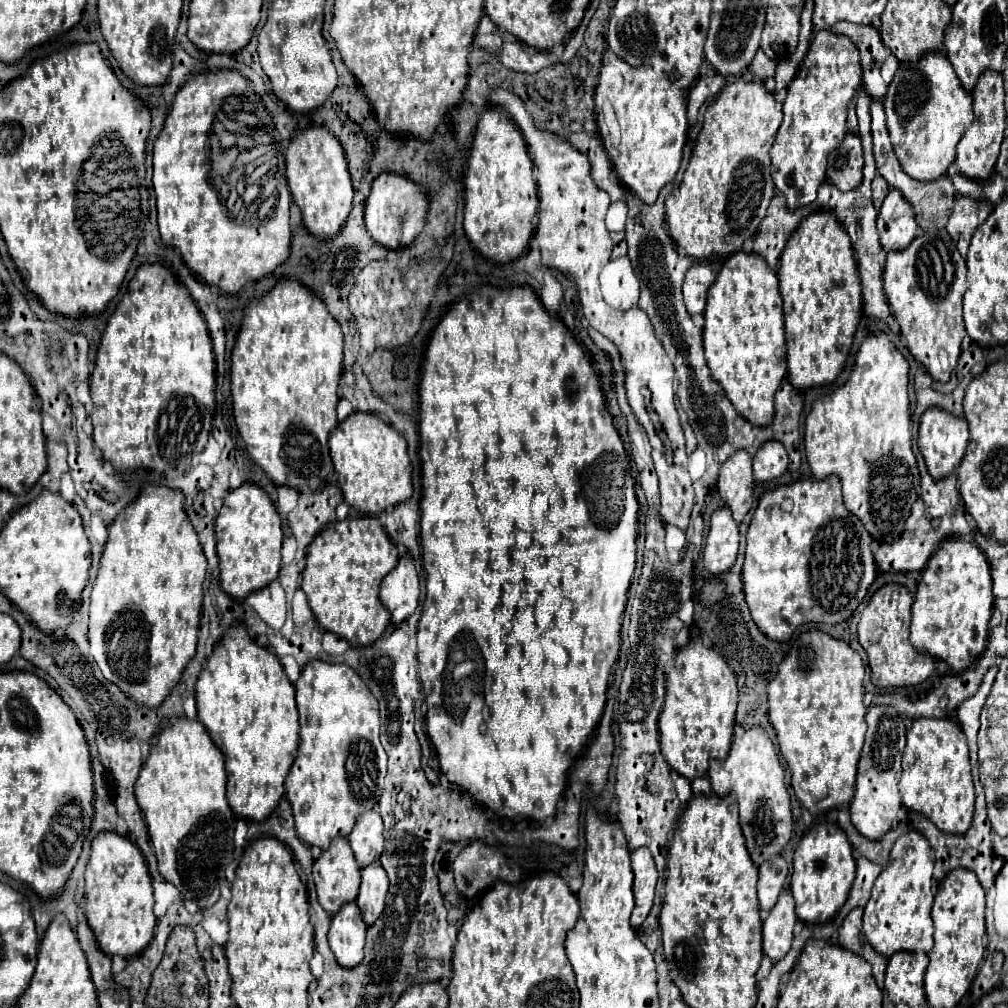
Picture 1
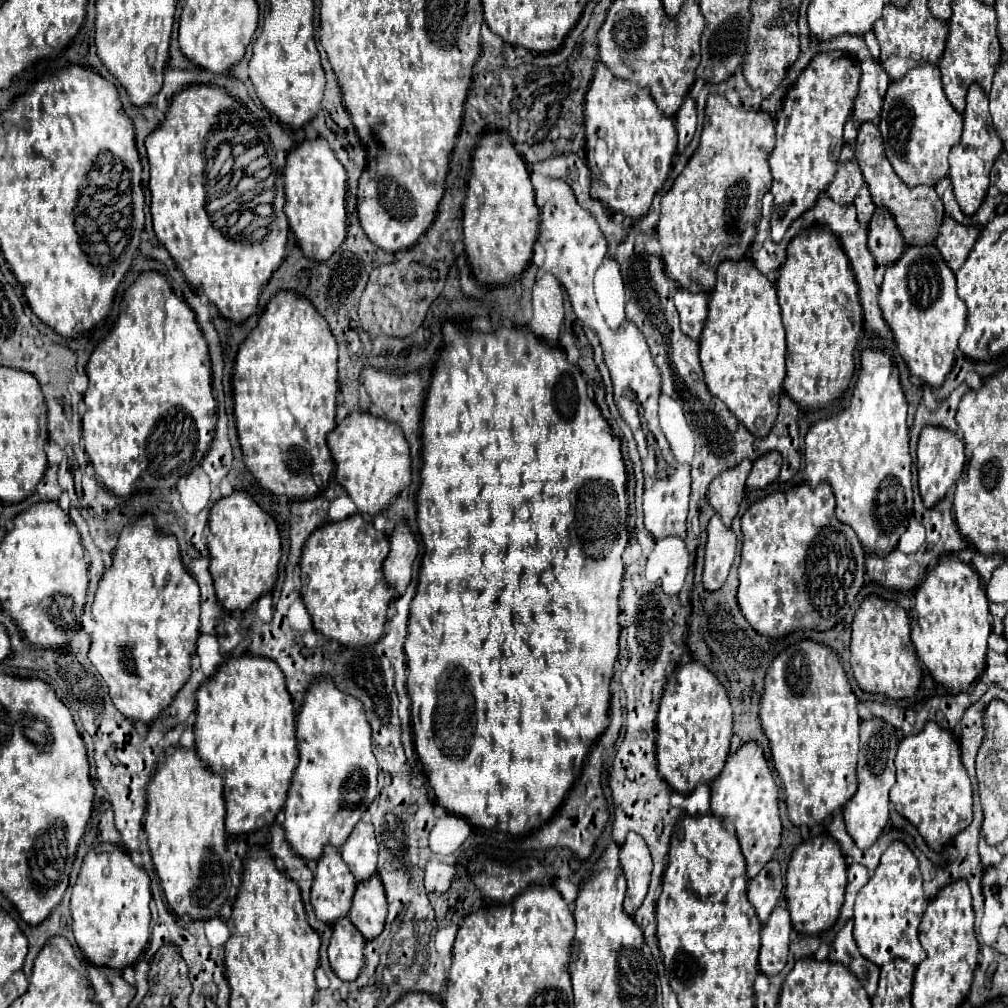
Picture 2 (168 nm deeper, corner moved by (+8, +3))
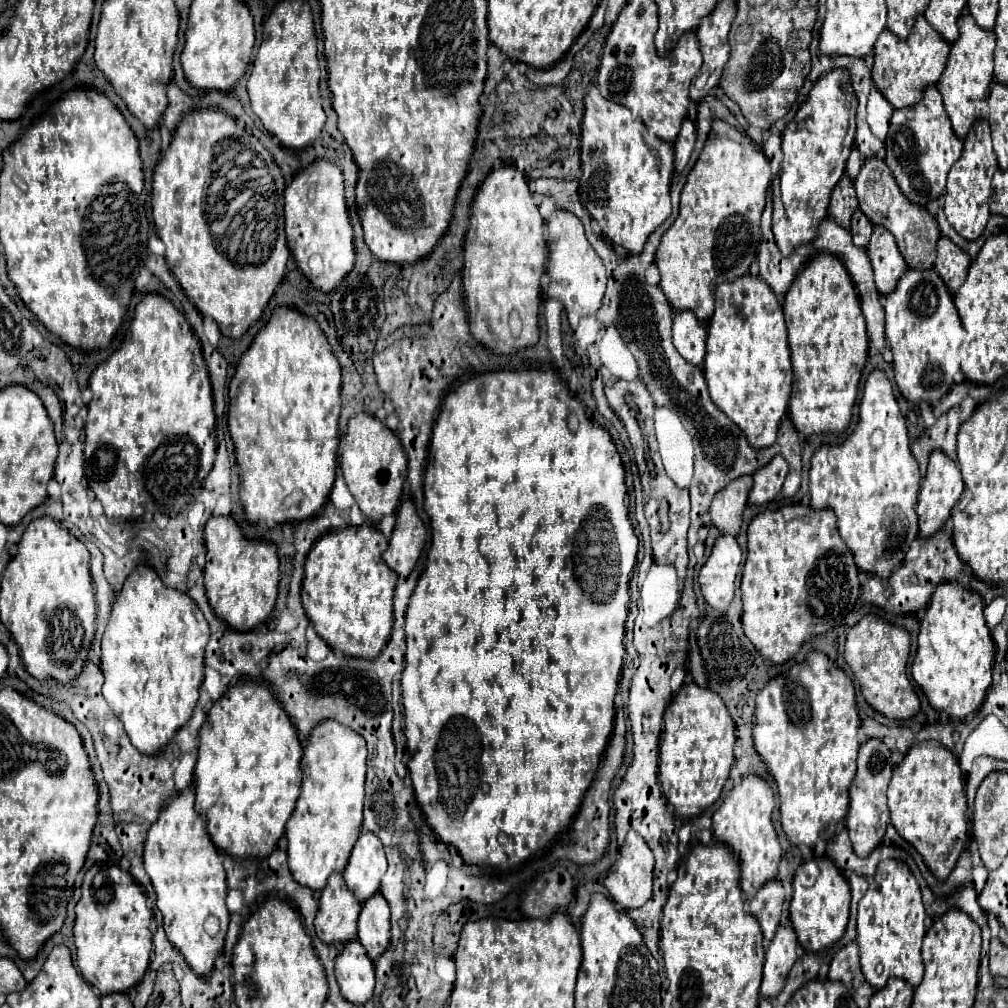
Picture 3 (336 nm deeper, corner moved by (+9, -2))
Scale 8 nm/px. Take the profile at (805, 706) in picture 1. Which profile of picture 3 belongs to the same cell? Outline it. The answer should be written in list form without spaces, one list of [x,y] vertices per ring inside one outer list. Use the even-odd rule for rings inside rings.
[[[812,652],[802,664],[796,664],[786,674],[772,678],[756,696],[754,744],[768,766],[768,772],[778,784],[780,822],[794,846],[814,846],[818,840],[830,840],[836,824],[848,812],[848,788],[856,778],[858,757],[858,728],[860,716],[856,694],[850,678],[826,654]]]

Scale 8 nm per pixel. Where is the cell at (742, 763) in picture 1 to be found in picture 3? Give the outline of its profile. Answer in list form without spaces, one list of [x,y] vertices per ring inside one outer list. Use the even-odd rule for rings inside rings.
[[[750,772],[742,776],[742,780],[726,794],[722,806],[712,816],[712,832],[714,836],[728,844],[742,862],[742,876],[740,876],[740,888],[746,894],[746,898],[752,898],[756,890],[766,884],[768,880],[776,878],[778,874],[778,862],[780,862],[780,842],[772,826],[772,810],[774,810],[774,792],[762,776]]]

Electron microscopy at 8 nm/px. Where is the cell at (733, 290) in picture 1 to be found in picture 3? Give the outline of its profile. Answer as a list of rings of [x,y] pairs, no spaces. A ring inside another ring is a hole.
[[[752,274],[736,278],[734,282],[720,284],[714,292],[714,298],[716,308],[708,322],[706,358],[702,366],[710,398],[746,434],[748,442],[754,448],[768,448],[776,440],[780,418],[786,414],[788,398],[792,392],[792,366],[782,306],[770,286],[762,278]]]

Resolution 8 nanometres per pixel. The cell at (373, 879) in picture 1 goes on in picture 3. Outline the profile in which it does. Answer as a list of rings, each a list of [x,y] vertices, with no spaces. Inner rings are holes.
[[[374,894],[362,902],[358,918],[358,940],[366,948],[370,960],[376,960],[390,942],[390,906],[382,894]]]

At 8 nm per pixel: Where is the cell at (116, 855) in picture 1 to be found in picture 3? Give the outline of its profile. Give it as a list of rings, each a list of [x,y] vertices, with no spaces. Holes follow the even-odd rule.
[[[94,864],[88,868],[82,882],[82,896],[76,904],[74,944],[78,972],[100,994],[126,992],[142,982],[150,964],[152,940],[148,924],[152,910],[146,904],[144,888],[130,872],[120,870],[118,864]]]

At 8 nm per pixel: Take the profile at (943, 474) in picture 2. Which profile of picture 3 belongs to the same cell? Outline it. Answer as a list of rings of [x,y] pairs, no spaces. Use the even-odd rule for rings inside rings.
[[[934,450],[930,454],[928,470],[926,470],[926,476],[924,476],[920,492],[918,492],[916,514],[918,514],[918,524],[920,524],[920,536],[928,538],[944,526],[944,522],[950,518],[950,510],[958,502],[962,490],[964,490],[964,482],[962,482],[962,474],[960,474],[958,464],[952,458],[948,458],[942,450]]]

